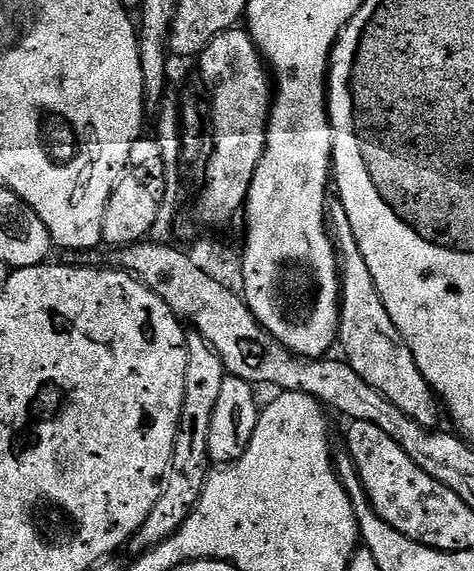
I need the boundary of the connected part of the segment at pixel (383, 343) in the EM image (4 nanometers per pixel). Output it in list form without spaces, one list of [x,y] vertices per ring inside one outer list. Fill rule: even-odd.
[[[334,200],[328,206],[328,229],[330,237],[334,239],[334,248],[338,252],[340,259],[340,277],[342,279],[342,316],[338,323],[338,337],[340,346],[346,349],[344,354],[345,361],[349,362],[350,367],[380,396],[392,400],[406,416],[412,416],[416,424],[427,428],[437,427],[438,410],[440,414],[440,402],[434,393],[434,389],[424,380],[420,368],[416,368],[416,360],[408,348],[408,344],[400,336],[396,324],[392,324],[392,316],[388,316],[388,308],[384,308],[384,300],[380,300],[380,292],[372,280],[372,272],[368,272],[368,264],[358,247],[356,236],[352,232],[352,220],[348,220],[348,212],[342,207],[341,201]]]

